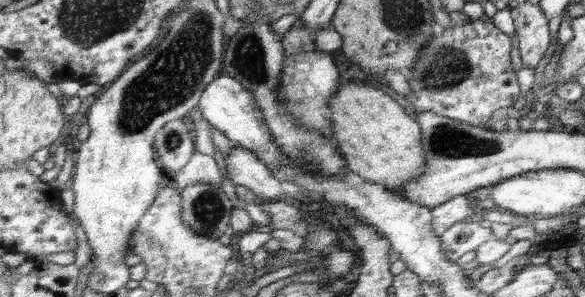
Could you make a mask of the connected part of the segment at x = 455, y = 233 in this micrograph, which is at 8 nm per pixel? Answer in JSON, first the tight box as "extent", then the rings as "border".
{"extent":[440,218,495,262],"border":[[[477,218],[454,224],[440,237],[445,254],[455,262],[461,262],[464,254],[477,250],[481,244],[495,238],[490,227],[477,224]]]}

